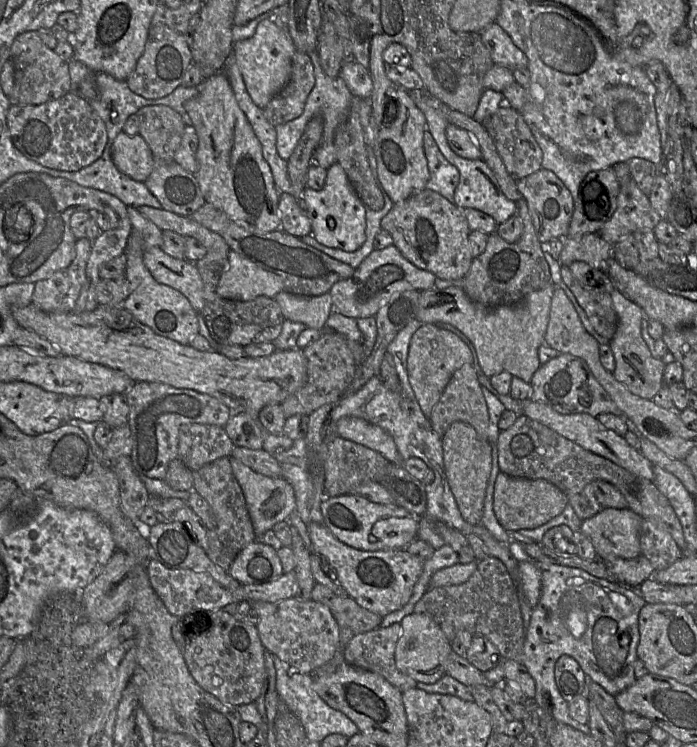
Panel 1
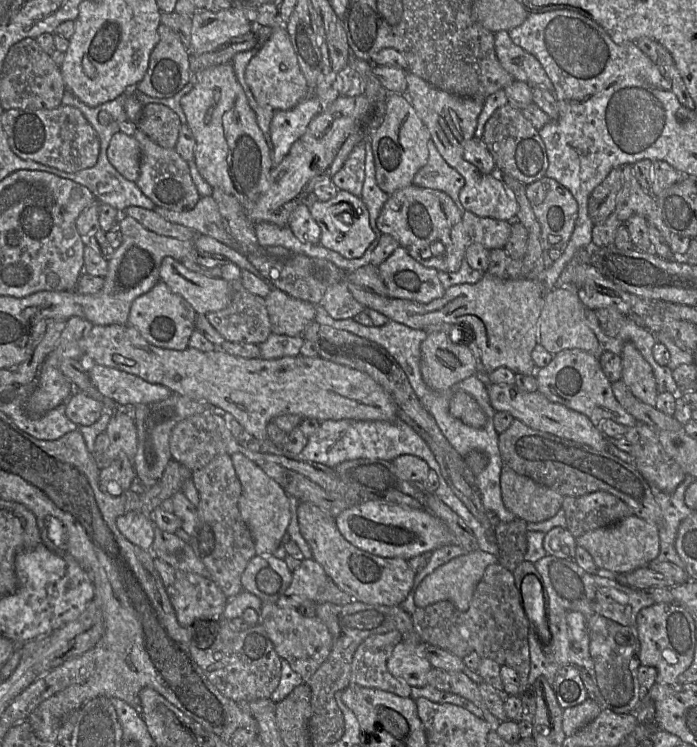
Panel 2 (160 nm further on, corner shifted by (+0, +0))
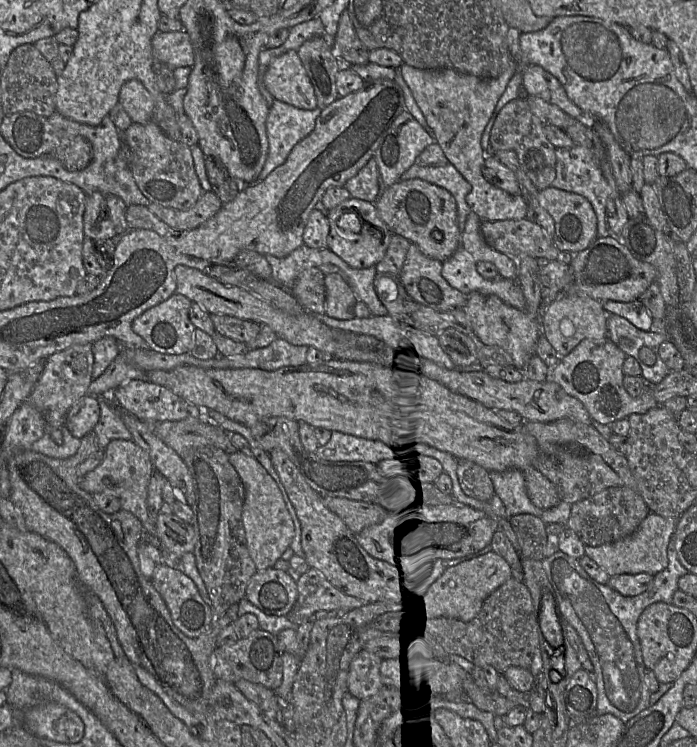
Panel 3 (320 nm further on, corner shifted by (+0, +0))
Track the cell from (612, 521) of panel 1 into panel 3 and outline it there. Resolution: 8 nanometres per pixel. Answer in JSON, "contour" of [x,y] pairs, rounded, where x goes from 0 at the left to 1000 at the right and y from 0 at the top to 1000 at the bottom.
{"contour":[[[933,687],[910,714],[888,724],[857,732],[838,732],[839,744],[851,750],[874,772],[891,768],[930,767],[940,771],[958,758],[957,734],[968,715],[971,696]]]}

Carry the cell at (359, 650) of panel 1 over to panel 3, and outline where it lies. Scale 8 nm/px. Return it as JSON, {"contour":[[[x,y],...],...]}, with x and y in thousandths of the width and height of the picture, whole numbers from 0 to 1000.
{"contour":[[[519,869],[505,884],[498,910],[499,926],[515,937],[541,929],[552,920],[545,906],[548,882]]]}

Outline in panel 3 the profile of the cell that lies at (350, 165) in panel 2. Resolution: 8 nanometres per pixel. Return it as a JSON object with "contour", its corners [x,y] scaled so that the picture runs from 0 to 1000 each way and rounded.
{"contour":[[[534,210],[508,237],[495,245],[494,252],[505,265],[538,272],[547,261],[547,240],[538,213]]]}

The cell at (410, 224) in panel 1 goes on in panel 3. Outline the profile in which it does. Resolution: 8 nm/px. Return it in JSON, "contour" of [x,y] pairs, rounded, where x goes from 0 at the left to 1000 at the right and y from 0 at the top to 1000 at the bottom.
{"contour":[[[603,240],[571,242],[549,253],[538,277],[562,313],[587,321],[617,345],[638,351],[661,331],[654,269],[631,249]]]}

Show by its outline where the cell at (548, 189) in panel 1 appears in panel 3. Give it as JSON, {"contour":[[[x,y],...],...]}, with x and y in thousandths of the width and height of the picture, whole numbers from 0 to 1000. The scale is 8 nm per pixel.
{"contour":[[[789,249],[773,256],[773,270],[793,292],[793,323],[803,337],[831,339],[858,319],[855,286],[838,262]]]}

